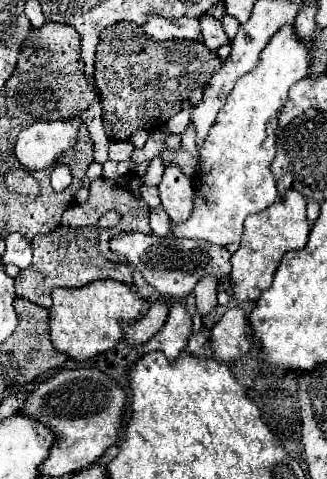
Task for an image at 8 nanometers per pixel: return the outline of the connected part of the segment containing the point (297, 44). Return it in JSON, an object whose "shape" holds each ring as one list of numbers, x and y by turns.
{"shape":[[283,25,261,51,257,69,237,81,199,151,199,173,193,177,195,209,181,225,171,223,175,237,205,239,221,247,239,243,243,221,251,213,259,213,277,201,279,191,271,173,277,117,285,107,289,87,307,75,307,53,307,43,297,39,291,25]]}

